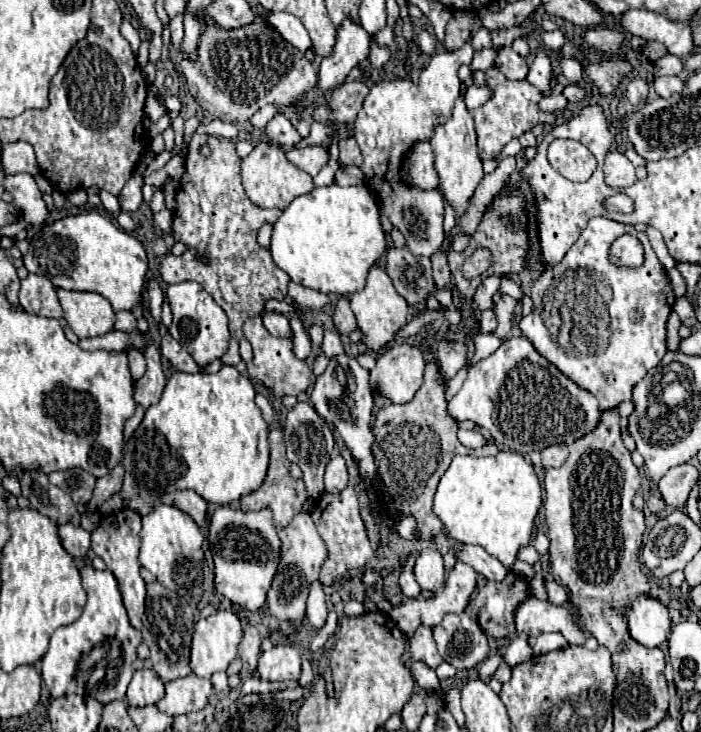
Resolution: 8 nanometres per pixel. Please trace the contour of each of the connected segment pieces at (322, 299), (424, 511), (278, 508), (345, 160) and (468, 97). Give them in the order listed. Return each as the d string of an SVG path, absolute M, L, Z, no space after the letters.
M289 282L289 292L287 292L299 306L305 306L305 308L321 308L329 302L329 296L327 294L321 294L321 292L315 292L315 290L309 290L301 284L295 284L295 282Z
M431 356L427 358L425 382L415 394L415 398L409 404L401 404L401 406L385 404L377 412L377 418L373 424L373 432L377 438L373 452L379 464L383 492L391 498L389 508L393 512L413 514L419 522L423 540L429 540L443 530L439 516L433 512L433 496L435 496L439 478L449 468L453 456L475 454L471 448L465 448L457 440L457 430L459 430L459 424L447 414L445 382L437 366L431 362Z
M273 428L269 432L269 446L271 446L271 460L269 460L269 470L267 478L261 484L259 490L247 494L241 498L241 510L261 510L261 508L271 508L273 510L273 520L277 528L285 528L295 514L301 512L305 500L307 500L307 490L303 486L303 480L295 480L289 476L289 460L285 456L285 444L283 444L283 432L279 428Z
M355 138L339 142L339 164L341 166L361 166L363 164L361 150L359 150Z
M469 86L467 92L465 92L465 104L469 110L475 110L479 108L483 102L487 102L487 98L491 96L491 92L487 88L481 88L481 86Z

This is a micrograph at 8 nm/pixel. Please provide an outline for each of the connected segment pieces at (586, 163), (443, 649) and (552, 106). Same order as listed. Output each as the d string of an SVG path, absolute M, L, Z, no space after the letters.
M555 140L549 146L549 162L557 172L573 182L585 182L595 172L593 154L575 140Z
M447 614L439 626L433 628L437 650L445 662L457 670L469 670L487 658L487 636L477 622L463 614Z
M553 94L553 96L545 96L541 100L541 110L545 110L545 112L559 112L559 110L565 110L567 104L569 104L569 100L563 94Z

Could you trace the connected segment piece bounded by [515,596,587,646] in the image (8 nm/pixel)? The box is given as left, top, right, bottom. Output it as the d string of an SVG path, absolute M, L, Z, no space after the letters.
M529 598L515 610L517 634L533 636L545 632L561 632L569 644L581 646L587 638L587 632L577 624L575 614L569 606L555 606L549 602L541 602L537 598Z

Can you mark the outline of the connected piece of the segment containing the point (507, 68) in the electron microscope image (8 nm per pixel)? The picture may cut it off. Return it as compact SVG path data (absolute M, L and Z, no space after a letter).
M503 48L499 50L497 58L495 58L495 66L509 78L509 80L523 80L529 72L527 60L523 56L519 56L517 52L513 52L511 48Z

